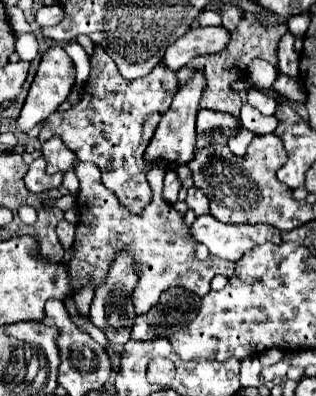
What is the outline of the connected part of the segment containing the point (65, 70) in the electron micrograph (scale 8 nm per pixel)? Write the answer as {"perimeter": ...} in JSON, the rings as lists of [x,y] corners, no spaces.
{"perimeter":[[[51,46],[45,50],[45,54],[41,56],[41,64],[39,70],[35,74],[35,80],[29,88],[27,100],[23,104],[23,110],[17,118],[17,130],[19,132],[29,132],[35,124],[39,124],[41,120],[47,120],[49,114],[53,114],[69,96],[71,88],[75,84],[75,66],[71,62],[71,58],[67,56],[67,52],[63,50],[63,46]]]}

